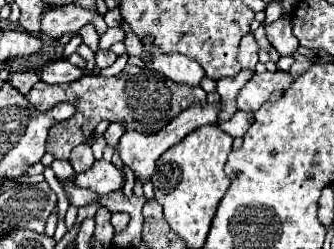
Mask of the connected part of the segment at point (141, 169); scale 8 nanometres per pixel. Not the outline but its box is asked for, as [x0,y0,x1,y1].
[117,104,219,184]

